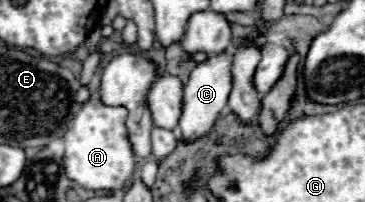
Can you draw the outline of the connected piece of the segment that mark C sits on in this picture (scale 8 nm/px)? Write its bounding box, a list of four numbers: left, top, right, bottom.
[179,52,233,138]

